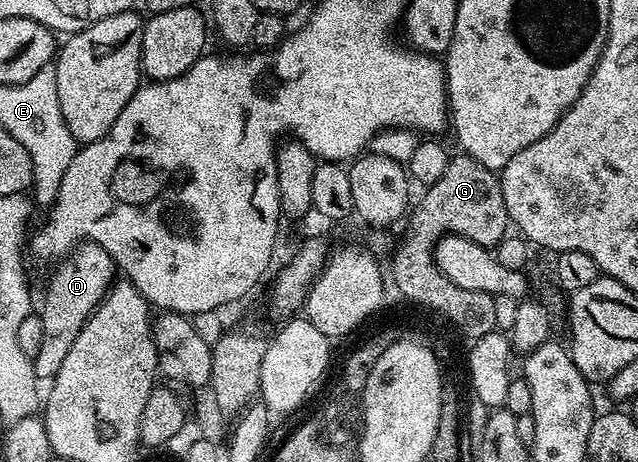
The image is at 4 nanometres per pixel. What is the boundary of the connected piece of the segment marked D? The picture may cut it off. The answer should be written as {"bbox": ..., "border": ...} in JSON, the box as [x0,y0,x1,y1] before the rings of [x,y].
{"bbox":[32,240,118,380],"border":[[[87,240],[81,241],[53,270],[56,271],[48,282],[44,307],[39,307],[38,310],[42,324],[40,350],[32,359],[32,367],[40,380],[55,378],[58,368],[62,368],[62,363],[66,360],[66,352],[70,352],[70,344],[74,344],[88,317],[104,301],[118,274],[118,267],[106,252],[106,248]]]}

